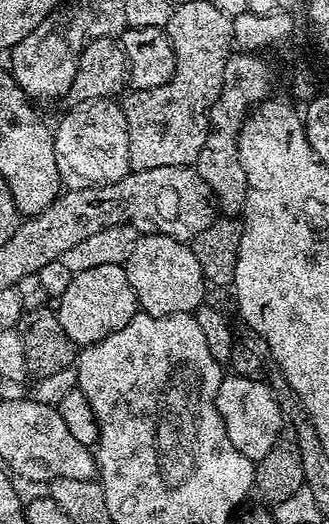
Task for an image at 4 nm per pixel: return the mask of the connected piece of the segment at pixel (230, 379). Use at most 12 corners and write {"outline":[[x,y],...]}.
{"outline":[[226,375],[217,409],[231,446],[267,458],[283,430],[264,379]]}

